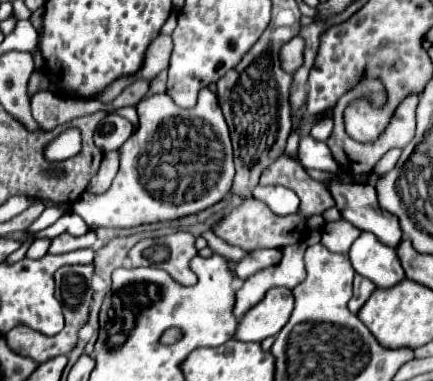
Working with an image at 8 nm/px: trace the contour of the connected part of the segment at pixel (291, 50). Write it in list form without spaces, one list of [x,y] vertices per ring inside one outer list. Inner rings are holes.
[[[300,35],[282,47],[280,61],[286,67],[284,71],[288,73],[296,73],[300,69],[300,65],[304,63],[304,39]]]

